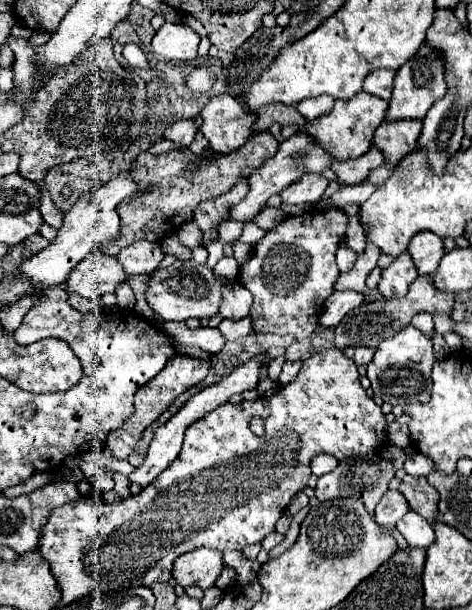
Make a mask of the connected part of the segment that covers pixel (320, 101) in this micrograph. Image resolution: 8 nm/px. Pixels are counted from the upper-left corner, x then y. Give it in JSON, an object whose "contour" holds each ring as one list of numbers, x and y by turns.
{"contour":[[320,95,318,99,304,99,304,101,296,103,294,107,296,107,296,111,298,111,302,117,306,117,306,119,312,121,312,119,318,119,318,117,330,113,330,109,334,107,334,97,330,97,330,95]]}

